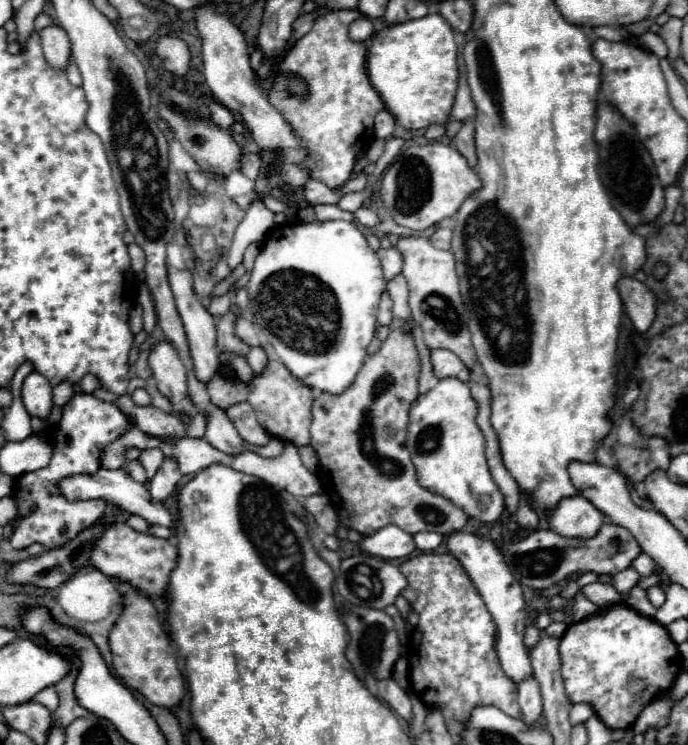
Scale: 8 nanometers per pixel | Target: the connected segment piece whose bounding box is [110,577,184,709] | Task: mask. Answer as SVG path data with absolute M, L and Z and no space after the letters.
M110 577L110 581L114 581L118 589L122 589L122 607L124 607L114 629L110 631L112 665L114 665L116 677L122 679L126 687L136 689L150 703L158 707L172 709L180 705L184 697L184 677L178 669L172 643L158 619L158 613L152 601L126 581L120 581L116 577Z

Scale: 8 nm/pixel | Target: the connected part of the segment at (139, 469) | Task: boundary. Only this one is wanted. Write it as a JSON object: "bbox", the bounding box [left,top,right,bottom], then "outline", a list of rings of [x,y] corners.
{"bbox":[122,461,148,483],"outline":[[[128,461],[122,469],[126,469],[126,473],[130,473],[130,477],[134,477],[134,481],[140,481],[140,483],[148,481],[146,471],[144,471],[144,467],[142,467],[140,461]]]}

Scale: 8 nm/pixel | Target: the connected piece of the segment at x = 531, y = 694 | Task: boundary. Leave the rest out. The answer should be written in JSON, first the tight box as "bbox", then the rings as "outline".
{"bbox":[518,677,542,725],"outline":[[[528,677],[526,681],[522,681],[522,685],[518,685],[518,701],[524,713],[524,723],[526,725],[534,725],[538,723],[540,715],[542,715],[542,697],[540,697],[540,689],[538,689],[538,681],[534,677]]]}

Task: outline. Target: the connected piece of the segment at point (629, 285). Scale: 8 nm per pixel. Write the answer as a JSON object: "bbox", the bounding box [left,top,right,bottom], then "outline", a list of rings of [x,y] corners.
{"bbox":[616,277,656,333],"outline":[[[620,277],[616,287],[634,327],[646,333],[656,317],[656,295],[634,277]]]}

